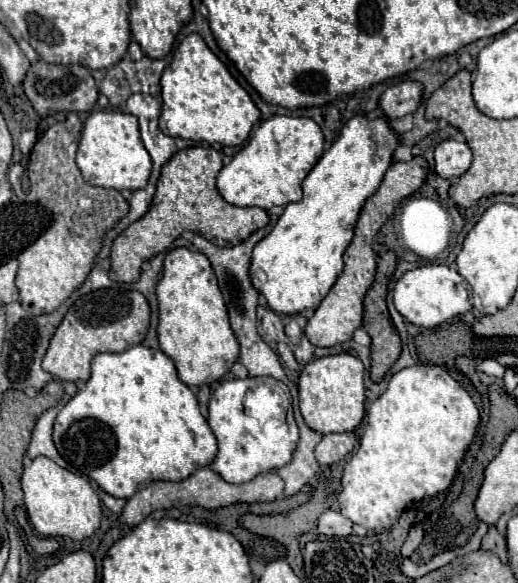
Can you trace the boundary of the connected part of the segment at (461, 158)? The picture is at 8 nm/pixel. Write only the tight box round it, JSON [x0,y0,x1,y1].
[434,139,472,179]

